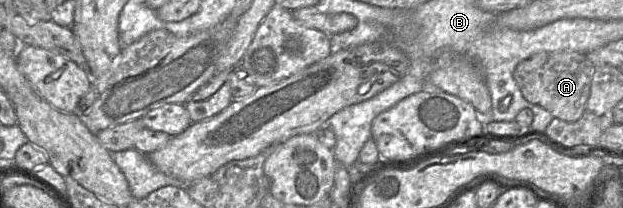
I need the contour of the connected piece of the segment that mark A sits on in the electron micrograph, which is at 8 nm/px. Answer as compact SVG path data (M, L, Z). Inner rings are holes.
M575 51L540 52L521 61L513 78L528 102L538 105L554 118L573 123L580 119L590 96L594 65L586 55Z

